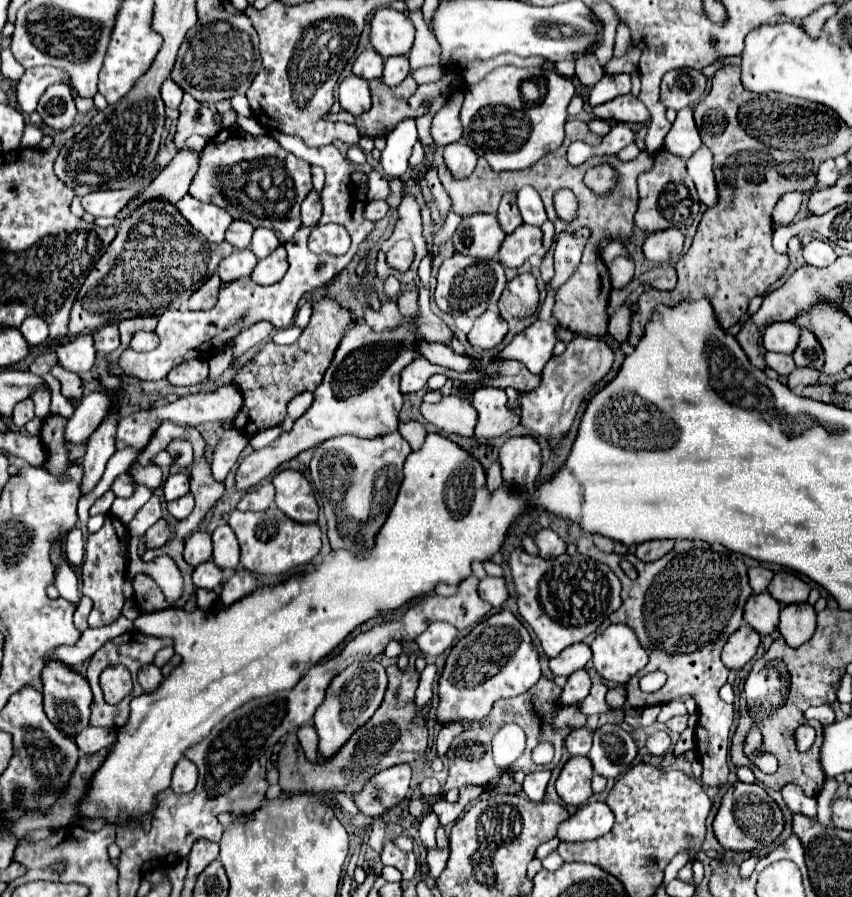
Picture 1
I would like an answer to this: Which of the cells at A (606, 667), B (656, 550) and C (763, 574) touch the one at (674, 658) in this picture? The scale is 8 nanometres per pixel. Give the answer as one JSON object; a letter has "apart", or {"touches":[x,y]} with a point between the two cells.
{"A":{"touches":[639,643]},"B":{"touches":[656,559]},"C":{"touches":[748,581]}}

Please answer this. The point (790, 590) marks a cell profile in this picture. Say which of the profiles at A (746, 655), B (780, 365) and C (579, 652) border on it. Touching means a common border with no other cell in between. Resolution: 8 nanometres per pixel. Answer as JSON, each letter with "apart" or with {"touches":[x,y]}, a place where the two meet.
{"A":"apart","B":"apart","C":"apart"}

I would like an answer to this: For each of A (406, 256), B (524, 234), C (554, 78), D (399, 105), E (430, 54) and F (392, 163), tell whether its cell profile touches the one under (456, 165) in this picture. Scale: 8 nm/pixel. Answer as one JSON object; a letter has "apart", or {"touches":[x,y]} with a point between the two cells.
{"A":"apart","B":"apart","C":{"touches":[470,147]},"D":"apart","E":"apart","F":"apart"}

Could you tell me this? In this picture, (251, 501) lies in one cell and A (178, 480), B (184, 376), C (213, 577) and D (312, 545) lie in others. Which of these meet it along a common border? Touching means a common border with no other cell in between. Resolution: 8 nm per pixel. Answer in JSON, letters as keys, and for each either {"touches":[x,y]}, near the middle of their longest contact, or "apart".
{"A":"apart","B":"apart","C":"apart","D":{"touches":[254,510]}}

